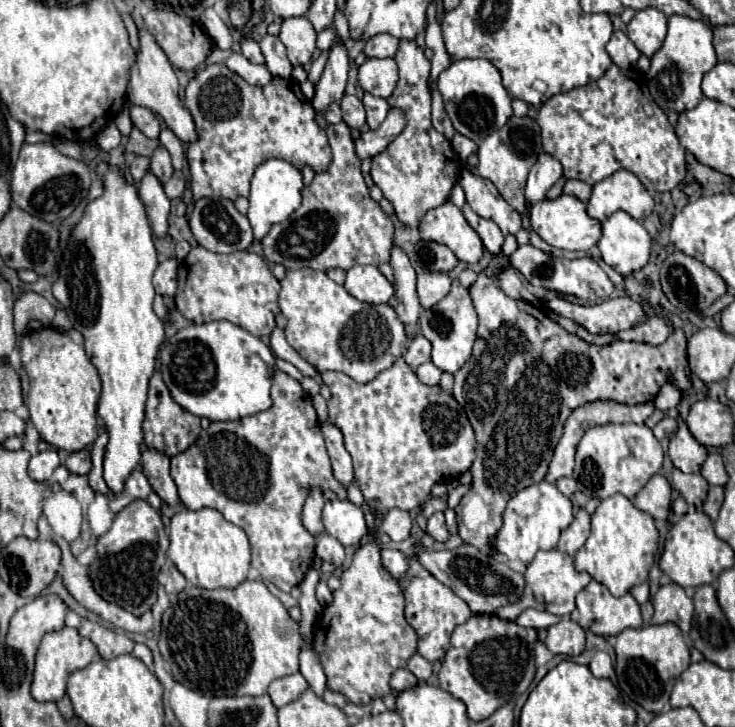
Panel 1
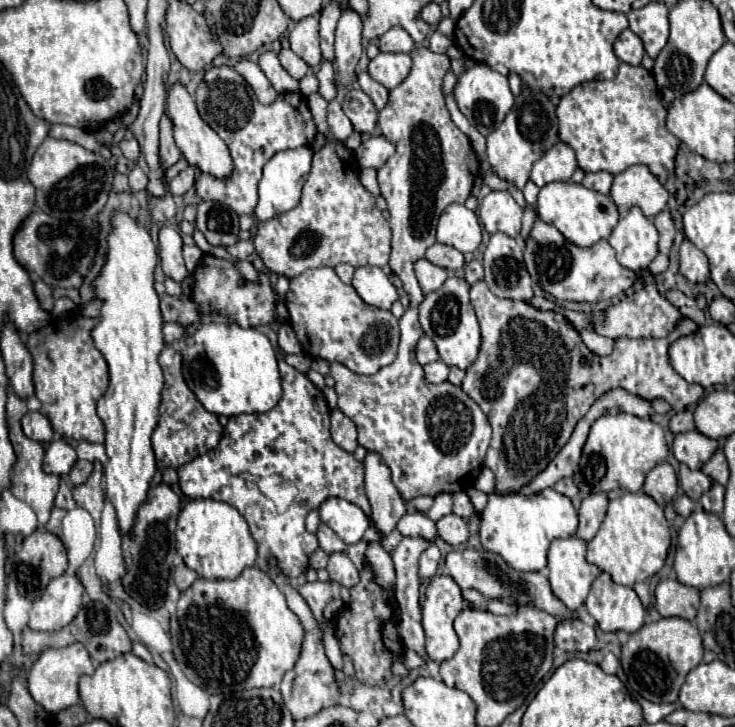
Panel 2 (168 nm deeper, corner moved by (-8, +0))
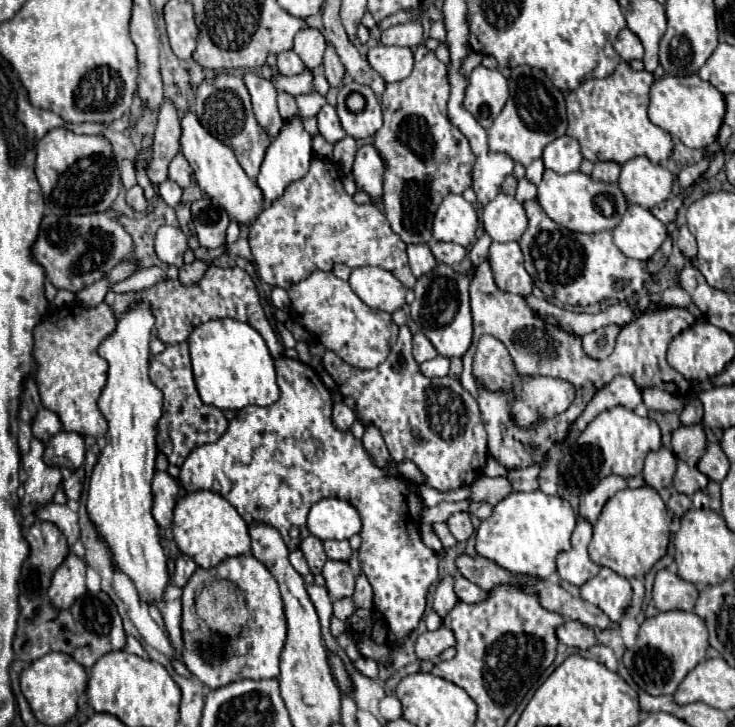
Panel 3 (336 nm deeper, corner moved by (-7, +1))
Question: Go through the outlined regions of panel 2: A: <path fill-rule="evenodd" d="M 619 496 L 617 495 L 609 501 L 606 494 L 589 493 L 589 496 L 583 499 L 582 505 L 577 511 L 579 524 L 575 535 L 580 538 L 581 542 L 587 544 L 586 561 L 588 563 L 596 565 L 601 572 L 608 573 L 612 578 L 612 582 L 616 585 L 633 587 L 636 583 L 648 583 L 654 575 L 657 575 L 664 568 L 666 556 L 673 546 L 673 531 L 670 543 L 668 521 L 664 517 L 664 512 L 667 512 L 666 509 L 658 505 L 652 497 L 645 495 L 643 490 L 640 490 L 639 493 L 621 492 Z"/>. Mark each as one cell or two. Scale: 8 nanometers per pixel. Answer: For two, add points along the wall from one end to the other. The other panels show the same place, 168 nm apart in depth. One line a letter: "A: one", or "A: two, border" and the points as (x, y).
A: two, border (609, 501), (599, 529), (587, 544)

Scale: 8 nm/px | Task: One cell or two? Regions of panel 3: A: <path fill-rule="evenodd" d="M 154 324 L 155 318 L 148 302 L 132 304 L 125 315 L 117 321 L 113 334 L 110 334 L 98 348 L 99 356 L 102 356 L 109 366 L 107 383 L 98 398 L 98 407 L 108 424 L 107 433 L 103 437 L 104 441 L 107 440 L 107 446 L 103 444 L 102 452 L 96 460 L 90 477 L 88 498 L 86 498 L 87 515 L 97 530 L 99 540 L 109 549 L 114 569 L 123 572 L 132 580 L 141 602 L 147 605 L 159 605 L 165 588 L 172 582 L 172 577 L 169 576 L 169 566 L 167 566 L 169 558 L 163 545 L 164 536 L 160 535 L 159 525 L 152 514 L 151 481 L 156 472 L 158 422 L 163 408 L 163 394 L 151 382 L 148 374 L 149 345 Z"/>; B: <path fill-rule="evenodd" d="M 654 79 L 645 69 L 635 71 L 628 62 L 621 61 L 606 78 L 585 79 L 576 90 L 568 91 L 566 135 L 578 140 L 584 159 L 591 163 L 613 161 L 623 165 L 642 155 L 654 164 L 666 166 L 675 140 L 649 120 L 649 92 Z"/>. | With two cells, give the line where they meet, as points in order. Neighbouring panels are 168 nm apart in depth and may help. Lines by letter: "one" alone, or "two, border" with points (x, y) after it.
A: one
B: one

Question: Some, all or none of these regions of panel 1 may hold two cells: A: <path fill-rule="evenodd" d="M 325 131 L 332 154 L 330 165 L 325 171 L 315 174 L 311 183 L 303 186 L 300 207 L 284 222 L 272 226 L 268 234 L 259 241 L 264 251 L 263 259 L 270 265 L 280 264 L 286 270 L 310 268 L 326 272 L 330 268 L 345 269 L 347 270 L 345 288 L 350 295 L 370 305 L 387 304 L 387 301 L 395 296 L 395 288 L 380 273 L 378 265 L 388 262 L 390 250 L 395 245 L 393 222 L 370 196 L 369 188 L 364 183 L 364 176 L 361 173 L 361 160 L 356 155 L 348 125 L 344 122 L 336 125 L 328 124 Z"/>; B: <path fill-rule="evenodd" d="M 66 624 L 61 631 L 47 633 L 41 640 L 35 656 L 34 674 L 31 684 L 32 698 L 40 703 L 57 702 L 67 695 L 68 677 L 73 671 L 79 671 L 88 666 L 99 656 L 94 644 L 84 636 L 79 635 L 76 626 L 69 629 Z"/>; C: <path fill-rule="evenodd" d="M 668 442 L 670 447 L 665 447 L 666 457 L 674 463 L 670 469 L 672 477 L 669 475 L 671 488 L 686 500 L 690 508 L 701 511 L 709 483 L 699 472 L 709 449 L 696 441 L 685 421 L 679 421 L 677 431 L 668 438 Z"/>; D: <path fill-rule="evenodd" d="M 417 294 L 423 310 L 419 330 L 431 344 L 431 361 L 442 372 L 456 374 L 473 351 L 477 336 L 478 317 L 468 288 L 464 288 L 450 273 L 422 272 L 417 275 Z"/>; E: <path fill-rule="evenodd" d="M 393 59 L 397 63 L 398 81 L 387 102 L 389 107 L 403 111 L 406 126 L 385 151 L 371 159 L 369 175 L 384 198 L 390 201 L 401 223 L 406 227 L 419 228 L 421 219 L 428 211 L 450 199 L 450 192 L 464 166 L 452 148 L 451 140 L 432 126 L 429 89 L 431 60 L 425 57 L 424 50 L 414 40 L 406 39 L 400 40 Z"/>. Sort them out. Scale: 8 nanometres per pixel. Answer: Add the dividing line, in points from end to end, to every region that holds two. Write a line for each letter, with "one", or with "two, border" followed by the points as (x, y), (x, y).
A: two, border (377, 266), (374, 264), (356, 264), (347, 270)
B: one
C: two, border (672, 468), (677, 467), (686, 473), (698, 472)
D: two, border (453, 278), (449, 291), (434, 305), (423, 309)
E: one

